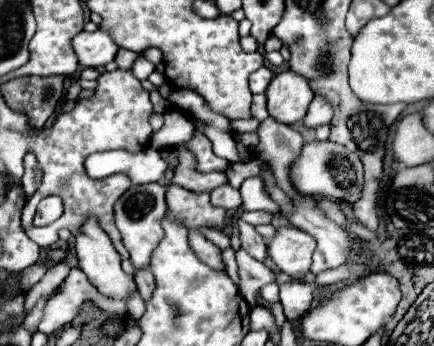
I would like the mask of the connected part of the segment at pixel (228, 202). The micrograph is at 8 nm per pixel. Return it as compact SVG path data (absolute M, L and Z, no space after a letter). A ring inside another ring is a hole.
M230 184L212 190L212 192L210 192L210 202L212 202L214 206L226 208L226 210L230 210L230 212L236 212L236 210L242 206L240 192L234 190Z

